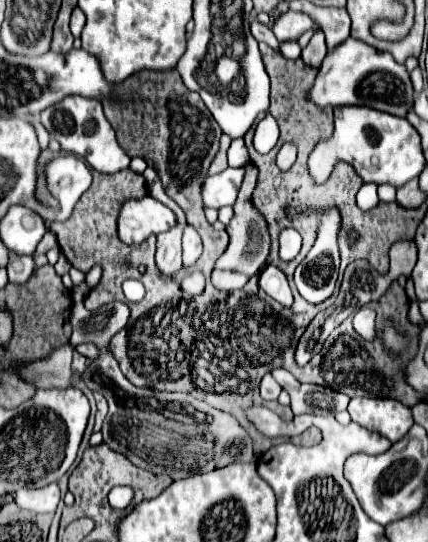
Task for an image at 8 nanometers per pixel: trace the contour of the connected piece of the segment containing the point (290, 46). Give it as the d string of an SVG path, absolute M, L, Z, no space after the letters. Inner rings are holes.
M285 41L285 43L279 43L281 45L281 53L287 57L287 59L297 59L301 55L301 47L297 41Z

